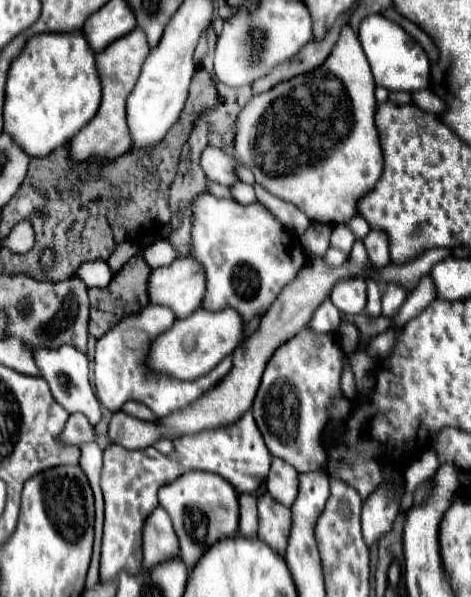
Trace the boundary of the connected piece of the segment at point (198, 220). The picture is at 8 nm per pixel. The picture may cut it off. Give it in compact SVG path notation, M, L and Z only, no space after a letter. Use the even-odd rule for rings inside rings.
M203 194L193 200L193 256L205 266L207 272L207 294L203 308L205 310L223 310L233 308L237 310L245 322L253 320L257 314L265 314L267 308L275 302L281 290L297 276L301 266L305 264L305 254L299 246L299 240L289 232L265 206L261 204L237 204L233 200L223 200L213 194ZM289 250L297 250L297 260L291 258Z

